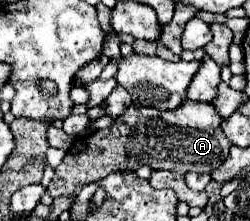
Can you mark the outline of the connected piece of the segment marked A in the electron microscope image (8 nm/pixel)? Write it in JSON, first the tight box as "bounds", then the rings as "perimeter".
{"bounds":[46,100,232,198],"perimeter":[[[184,100],[180,108],[168,112],[132,104],[110,128],[80,136],[74,142],[62,164],[54,168],[54,178],[48,184],[46,194],[52,198],[74,198],[86,184],[102,180],[112,172],[136,172],[144,164],[150,164],[154,170],[170,170],[180,174],[212,174],[228,158],[232,146],[232,142],[224,136],[220,122],[220,114],[212,108],[212,104],[204,102]]]}

